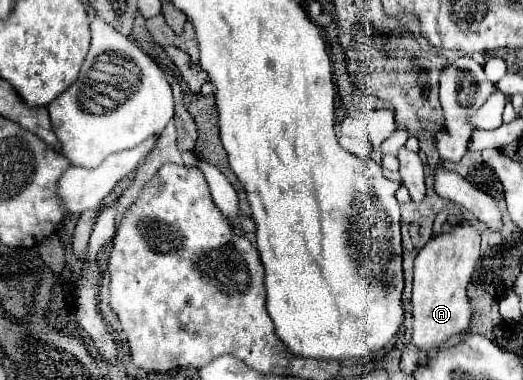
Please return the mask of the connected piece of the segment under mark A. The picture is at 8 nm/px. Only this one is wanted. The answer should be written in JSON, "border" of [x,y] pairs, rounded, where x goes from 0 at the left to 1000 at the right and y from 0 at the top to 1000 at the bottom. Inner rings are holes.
{"border":[[[872,589],[864,611],[826,621],[792,684],[792,758],[784,779],[788,805],[788,900],[815,921],[818,937],[834,926],[860,884],[891,874],[899,853],[899,795],[891,753],[910,711],[918,679],[918,611],[902,589]]]}

